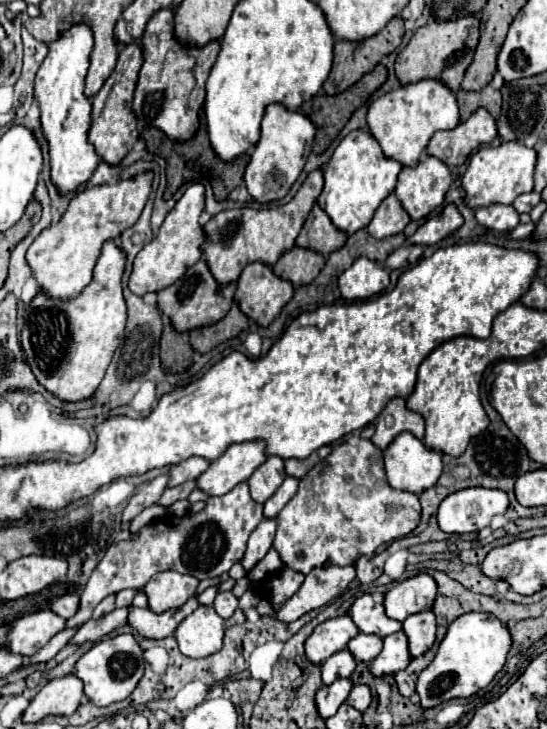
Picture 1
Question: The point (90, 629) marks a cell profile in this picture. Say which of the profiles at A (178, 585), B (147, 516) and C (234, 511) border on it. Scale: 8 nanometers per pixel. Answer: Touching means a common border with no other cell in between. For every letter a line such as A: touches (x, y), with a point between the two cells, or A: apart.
A: apart
B: apart
C: touches (84, 622)

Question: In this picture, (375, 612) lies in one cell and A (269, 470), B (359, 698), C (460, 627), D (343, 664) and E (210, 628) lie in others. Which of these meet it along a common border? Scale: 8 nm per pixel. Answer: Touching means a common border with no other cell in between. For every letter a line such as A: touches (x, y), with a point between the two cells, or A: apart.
A: apart
B: apart
C: apart
D: apart
E: apart

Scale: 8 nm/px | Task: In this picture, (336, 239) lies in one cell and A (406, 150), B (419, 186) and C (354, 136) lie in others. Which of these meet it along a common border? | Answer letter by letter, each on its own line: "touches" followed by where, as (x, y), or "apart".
A: apart
B: apart
C: touches (331, 219)

